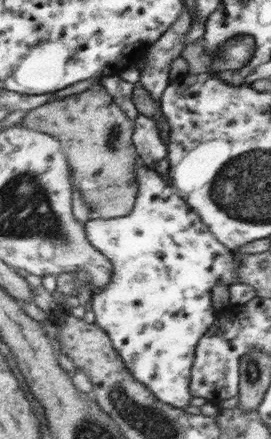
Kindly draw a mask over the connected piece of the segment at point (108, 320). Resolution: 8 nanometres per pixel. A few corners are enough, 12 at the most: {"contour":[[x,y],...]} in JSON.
{"contour":[[155,169],[84,223],[113,266],[94,324],[133,380],[186,408],[210,289],[241,261]]}

